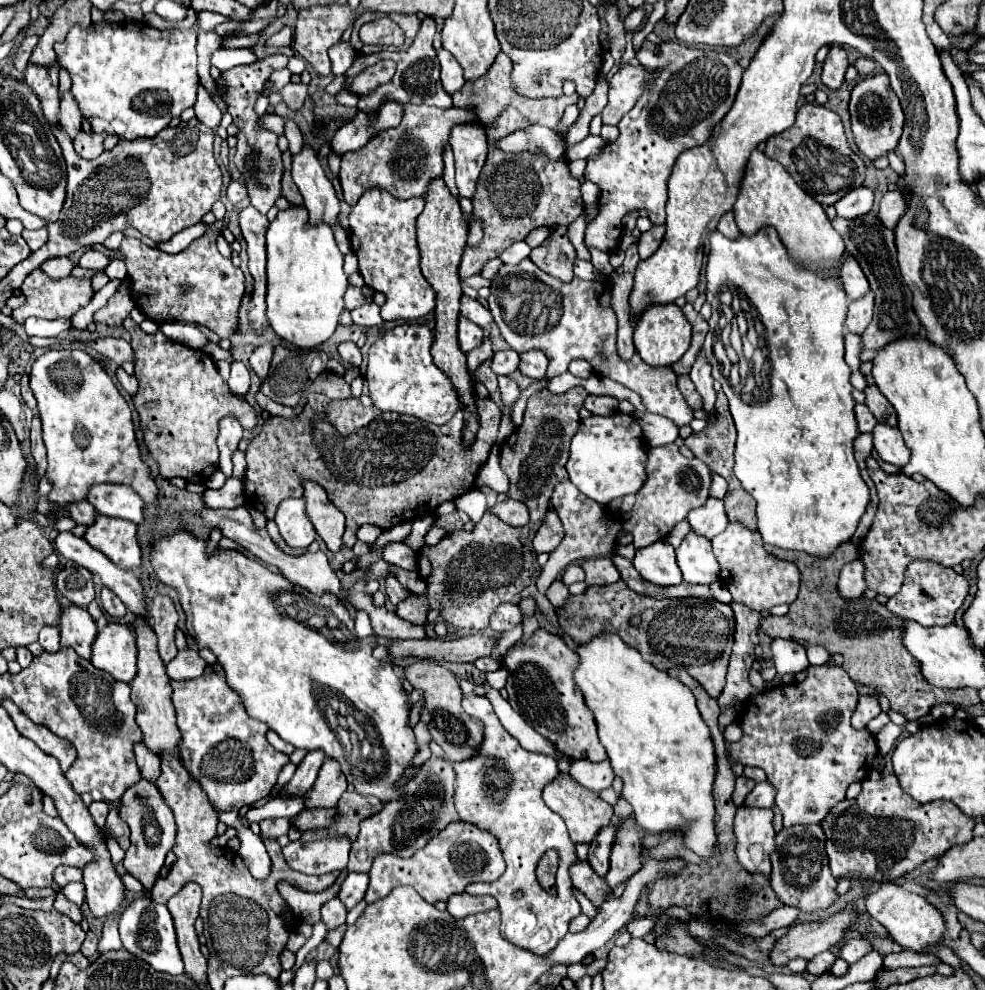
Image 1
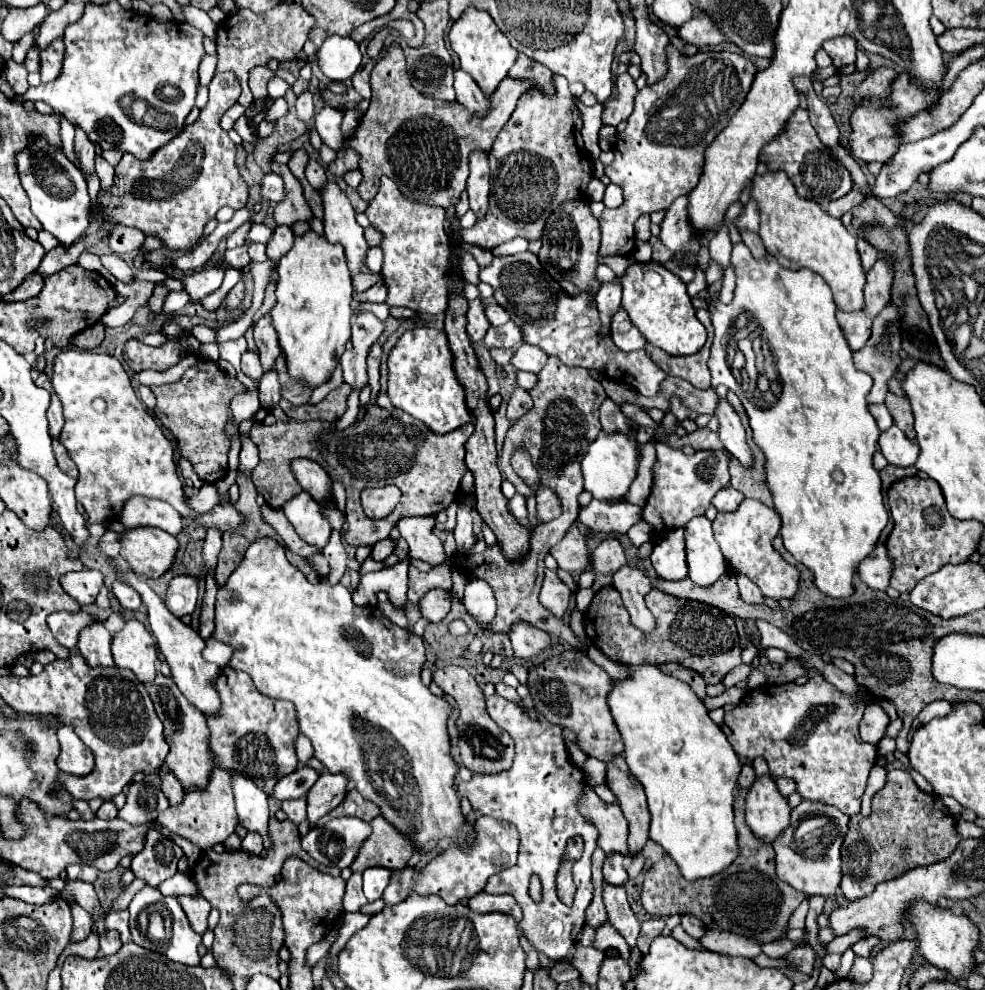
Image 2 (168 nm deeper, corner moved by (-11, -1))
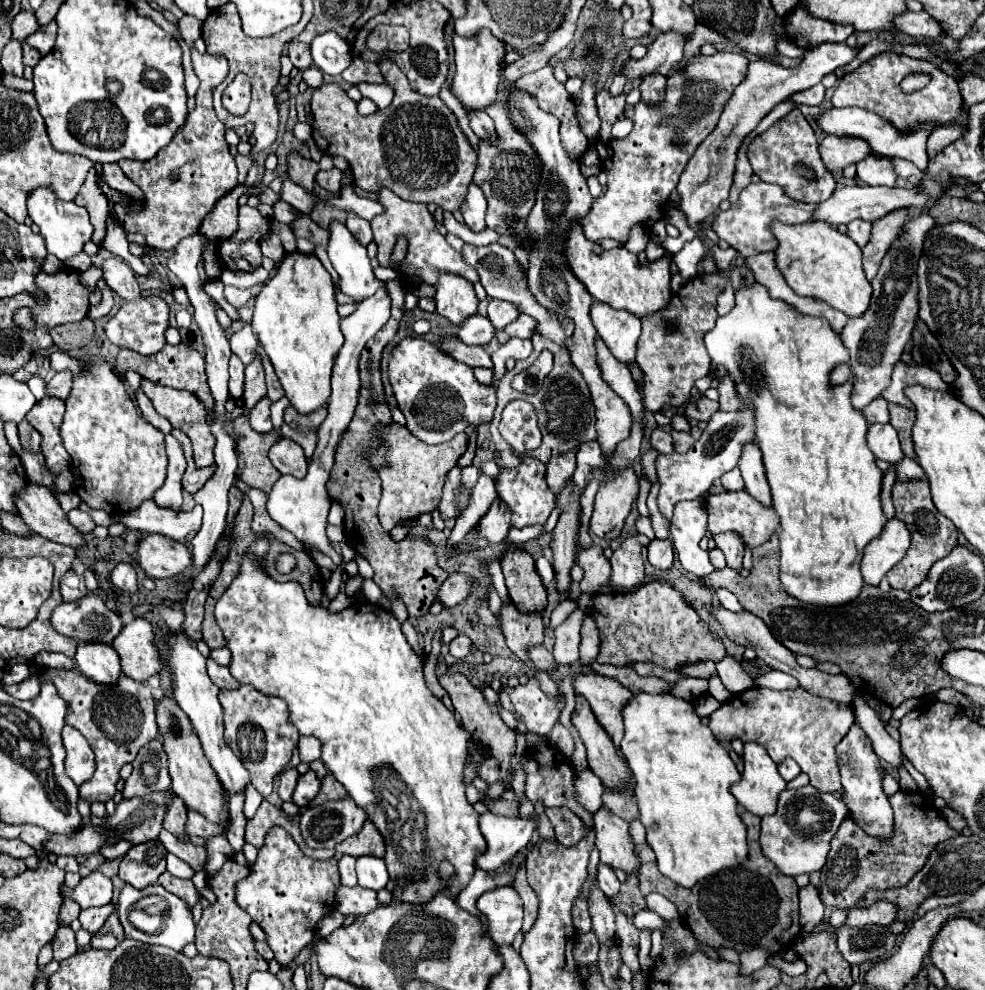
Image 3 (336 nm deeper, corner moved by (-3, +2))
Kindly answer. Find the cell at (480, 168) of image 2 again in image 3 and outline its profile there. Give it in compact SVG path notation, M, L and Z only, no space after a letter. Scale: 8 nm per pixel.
M474 183L468 187L468 195L466 195L466 201L464 201L464 205L460 207L460 211L462 211L462 215L464 215L466 225L468 225L472 231L484 231L484 229L486 229L486 223L484 223L486 199L484 199L480 187L476 187Z

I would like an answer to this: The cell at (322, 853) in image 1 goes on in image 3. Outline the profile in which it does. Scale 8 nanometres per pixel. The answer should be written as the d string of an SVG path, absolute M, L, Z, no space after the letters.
M344 797L338 801L326 801L322 805L306 807L300 819L300 831L310 847L334 849L344 839L356 835L364 821L364 811L356 807L352 797Z

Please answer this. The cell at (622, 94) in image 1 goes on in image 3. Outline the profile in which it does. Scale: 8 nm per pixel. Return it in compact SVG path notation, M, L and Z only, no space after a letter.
M598 91L596 95L596 105L598 105L598 115L600 115L600 121L602 121L602 129L600 129L600 141L602 143L608 143L612 139L610 135L610 129L612 125L616 123L618 115L624 113L624 103L626 99L626 93L618 95L618 97L612 97L610 91Z

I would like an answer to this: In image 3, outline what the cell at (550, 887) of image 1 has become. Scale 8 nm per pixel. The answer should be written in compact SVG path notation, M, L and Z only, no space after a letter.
M546 807L544 813L554 825L556 839L562 845L572 847L588 835L588 827L584 825L584 821L568 807Z

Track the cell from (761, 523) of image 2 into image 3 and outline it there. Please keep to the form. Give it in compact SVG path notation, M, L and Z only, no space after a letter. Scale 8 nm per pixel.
M724 491L720 495L710 495L706 499L706 509L708 509L708 531L710 533L722 533L722 531L736 529L740 537L744 539L744 543L750 547L762 545L778 529L776 511L772 507L764 509L764 505L756 503L756 499L752 499L752 495L748 495L746 491Z

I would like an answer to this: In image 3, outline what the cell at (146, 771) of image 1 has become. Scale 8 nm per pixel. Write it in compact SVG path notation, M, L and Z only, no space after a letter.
M174 795L172 797L172 807L168 807L168 815L164 817L164 829L168 829L174 835L186 835L184 825L186 825L186 807L184 803Z

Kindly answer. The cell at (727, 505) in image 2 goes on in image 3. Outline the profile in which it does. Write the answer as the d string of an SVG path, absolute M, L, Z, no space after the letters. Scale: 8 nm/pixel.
M736 467L736 469L728 471L726 475L722 475L722 485L728 491L740 491L740 489L744 489L744 479L740 475L740 469Z

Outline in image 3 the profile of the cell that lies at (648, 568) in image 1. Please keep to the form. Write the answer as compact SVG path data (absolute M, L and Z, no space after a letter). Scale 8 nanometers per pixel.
M654 539L648 545L648 561L656 567L656 569L670 569L672 561L674 561L674 549L670 539Z

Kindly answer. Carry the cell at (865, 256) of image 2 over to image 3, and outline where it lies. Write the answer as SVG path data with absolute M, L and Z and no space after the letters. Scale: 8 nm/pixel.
M854 219L852 223L848 223L848 235L850 235L860 247L864 247L864 243L868 243L868 239L870 239L870 229L872 229L872 223L870 223L870 221Z

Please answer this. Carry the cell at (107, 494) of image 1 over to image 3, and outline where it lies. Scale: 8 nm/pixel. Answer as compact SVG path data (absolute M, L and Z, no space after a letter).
M148 499L138 509L124 513L120 521L128 529L158 533L176 541L184 541L188 533L200 531L202 517L203 509L200 505L195 505L192 511L172 511L172 509L168 511L168 509L156 507L152 499Z

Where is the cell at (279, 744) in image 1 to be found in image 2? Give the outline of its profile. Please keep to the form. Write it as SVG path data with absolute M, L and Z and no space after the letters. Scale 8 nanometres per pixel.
M298 734L294 744L296 744L296 756L304 764L312 756L312 744L308 742L308 738L304 738L304 734Z

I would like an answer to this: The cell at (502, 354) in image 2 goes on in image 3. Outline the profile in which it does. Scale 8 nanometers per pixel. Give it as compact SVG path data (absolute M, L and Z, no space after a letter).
M476 313L476 315L464 319L464 323L458 327L456 337L466 345L486 345L486 343L490 343L494 331L496 329L492 327L492 323L486 317L482 317L480 313Z

